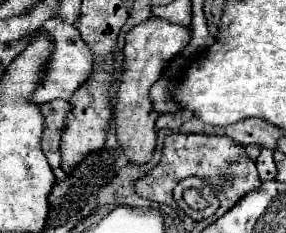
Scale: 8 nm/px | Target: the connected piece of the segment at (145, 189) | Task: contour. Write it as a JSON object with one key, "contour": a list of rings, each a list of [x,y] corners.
{"contour":[[[171,134],[165,138],[163,156],[159,164],[153,170],[149,170],[143,178],[135,180],[133,188],[141,198],[173,206],[173,196],[171,196],[173,188],[177,186],[179,178],[187,178],[187,176],[201,176],[219,192],[219,200],[221,200],[219,216],[231,210],[247,192],[261,186],[255,162],[251,162],[245,156],[243,146],[233,142],[231,138],[203,136],[203,134]]]}

